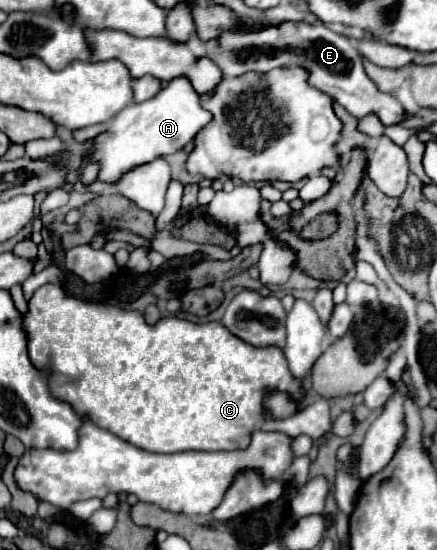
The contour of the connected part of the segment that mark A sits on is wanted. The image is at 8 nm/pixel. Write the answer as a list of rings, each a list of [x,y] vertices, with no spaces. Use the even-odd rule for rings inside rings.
[[[187,76],[173,78],[167,82],[159,94],[141,102],[125,106],[111,122],[109,130],[101,132],[95,138],[95,154],[91,160],[101,162],[101,178],[103,182],[115,182],[125,170],[133,166],[151,162],[153,158],[173,154],[181,150],[187,142],[195,138],[195,134],[211,120],[211,114],[201,108],[199,94],[193,88]]]

